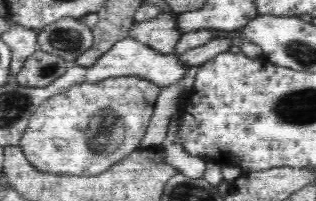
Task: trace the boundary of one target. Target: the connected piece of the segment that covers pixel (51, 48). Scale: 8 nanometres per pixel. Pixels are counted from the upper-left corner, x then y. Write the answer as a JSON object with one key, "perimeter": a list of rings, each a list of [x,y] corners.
{"perimeter":[[[70,17],[45,26],[38,32],[40,51],[63,58],[69,63],[85,54],[93,46],[93,42],[91,28],[80,20]]]}

